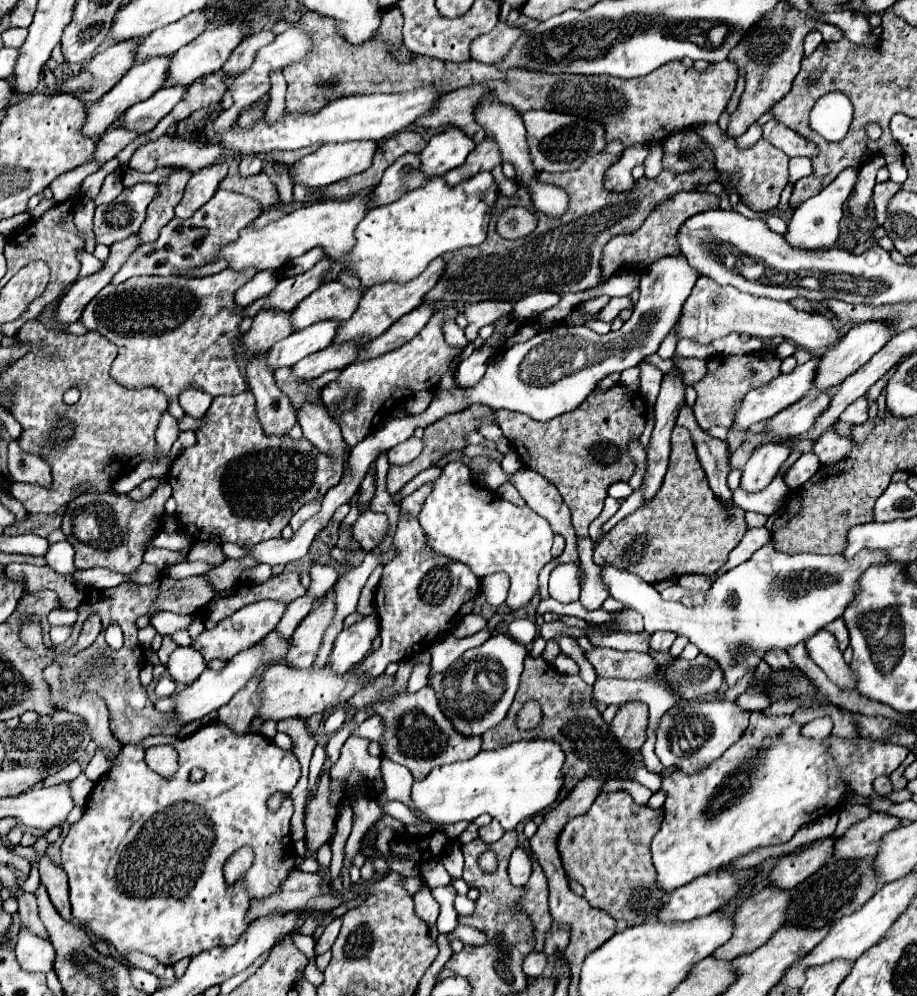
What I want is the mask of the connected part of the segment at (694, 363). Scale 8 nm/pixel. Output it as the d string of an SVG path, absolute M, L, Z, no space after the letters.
M676 356L674 366L680 370L680 374L682 374L682 378L688 386L702 380L702 376L706 374L706 362L698 360L698 358L680 358L680 356Z

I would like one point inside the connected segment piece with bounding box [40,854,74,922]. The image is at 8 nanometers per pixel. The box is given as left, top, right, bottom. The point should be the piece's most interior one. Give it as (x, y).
(53, 877)

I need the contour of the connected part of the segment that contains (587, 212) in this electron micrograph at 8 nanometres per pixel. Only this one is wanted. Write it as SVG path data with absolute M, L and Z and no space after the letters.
M694 150L686 154L694 164L696 170L686 174L672 174L672 172L660 172L656 180L640 178L636 186L630 192L608 192L604 190L604 170L610 168L620 156L600 152L584 166L572 172L540 172L538 180L546 184L554 184L562 188L568 194L568 210L560 218L548 218L540 214L530 200L530 194L524 186L518 184L518 192L508 198L498 194L496 206L524 206L532 210L538 216L538 228L520 240L504 240L494 230L494 222L488 226L488 238L478 246L462 248L452 254L444 254L446 260L444 274L440 276L440 282L424 296L428 302L438 304L452 304L452 302L484 302L484 300L508 300L518 302L526 298L528 294L536 292L556 292L556 294L568 294L568 292L582 292L586 288L594 288L602 282L602 270L600 270L600 258L604 244L618 236L618 234L630 234L638 230L646 216L664 200L676 196L682 190L694 190L696 184L710 184L716 180L716 168L704 158L702 152Z

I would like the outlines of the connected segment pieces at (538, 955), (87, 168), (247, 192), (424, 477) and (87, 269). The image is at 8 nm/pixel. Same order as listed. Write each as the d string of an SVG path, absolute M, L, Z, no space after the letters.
M532 952L524 958L524 972L530 978L536 978L536 974L542 974L546 968L546 956L542 952Z
M103 162L84 164L56 178L49 186L55 201L60 203L71 195L77 194L83 180L91 173L98 171L103 164Z
M264 172L256 174L252 178L242 178L240 174L230 174L220 182L220 188L244 194L244 196L260 202L264 210L268 210L280 202L276 186L268 180L268 176Z
M433 466L422 471L420 474L415 476L410 482L408 482L400 491L398 491L396 494L391 495L392 502L398 505L399 497L404 498L412 494L414 491L419 489L420 486L423 486L428 482L433 482L434 480L436 480L441 473L442 468L438 466Z
M86 250L78 254L78 260L82 262L82 268L80 268L80 276L86 278L90 274L96 274L96 270L102 270L102 260L94 258L92 254L88 254Z

